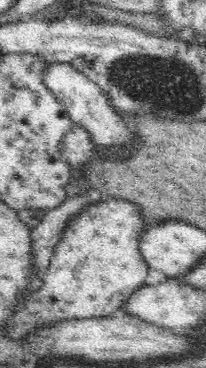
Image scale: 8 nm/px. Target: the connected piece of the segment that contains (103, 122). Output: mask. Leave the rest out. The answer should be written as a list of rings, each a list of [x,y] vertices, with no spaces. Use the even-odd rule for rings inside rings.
[[[50,63],[47,65],[47,71],[43,73],[43,84],[55,95],[74,123],[79,124],[91,134],[93,143],[105,147],[121,147],[123,143],[127,143],[133,137],[133,133],[127,129],[125,121],[117,114],[110,98],[103,94],[99,85],[69,63]]]

